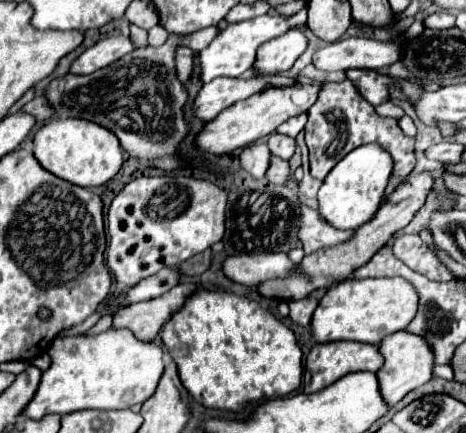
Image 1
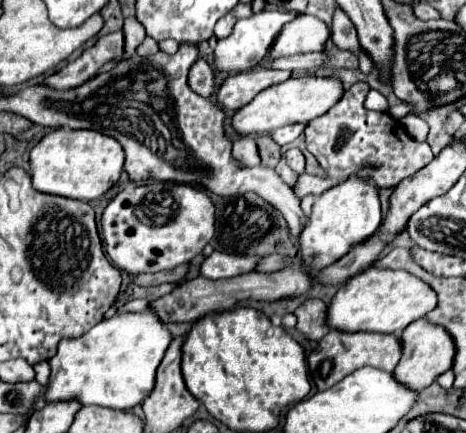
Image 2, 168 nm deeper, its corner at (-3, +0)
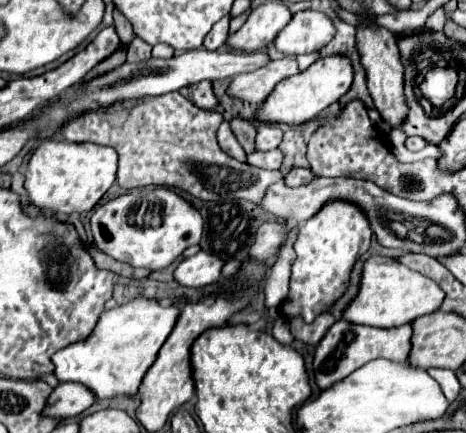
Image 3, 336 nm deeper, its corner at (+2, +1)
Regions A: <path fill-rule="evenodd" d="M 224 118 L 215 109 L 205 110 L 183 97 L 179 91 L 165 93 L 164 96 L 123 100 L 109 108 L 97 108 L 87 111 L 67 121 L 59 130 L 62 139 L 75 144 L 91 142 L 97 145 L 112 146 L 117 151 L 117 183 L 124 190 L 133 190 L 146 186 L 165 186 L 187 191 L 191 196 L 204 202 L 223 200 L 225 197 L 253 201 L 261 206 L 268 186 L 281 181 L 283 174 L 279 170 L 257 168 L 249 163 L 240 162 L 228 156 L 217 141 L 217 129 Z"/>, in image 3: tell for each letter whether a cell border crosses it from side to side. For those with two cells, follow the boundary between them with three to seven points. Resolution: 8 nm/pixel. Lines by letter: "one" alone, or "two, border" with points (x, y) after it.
A: one

